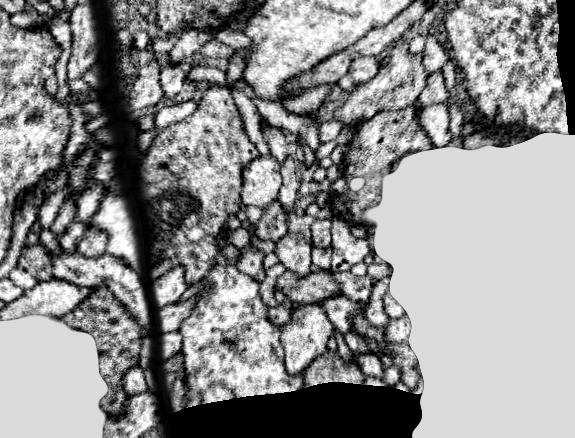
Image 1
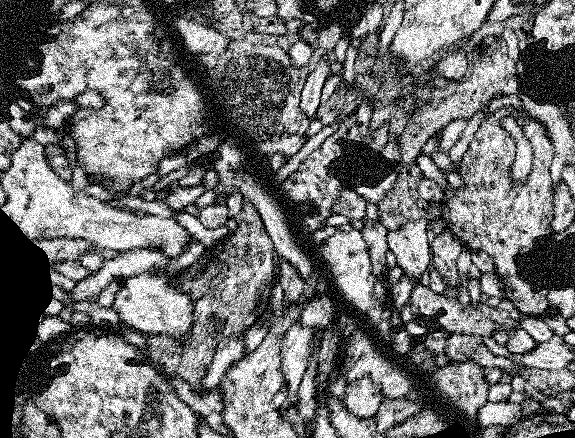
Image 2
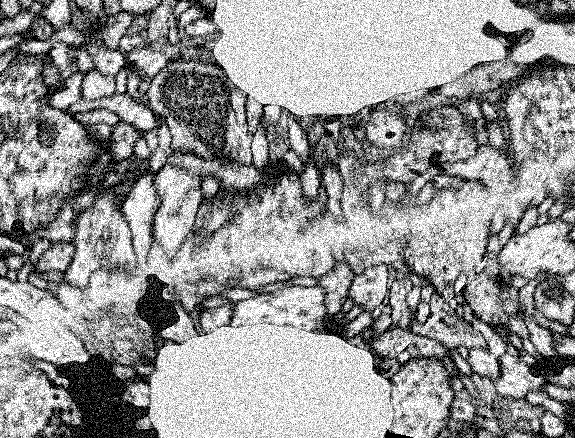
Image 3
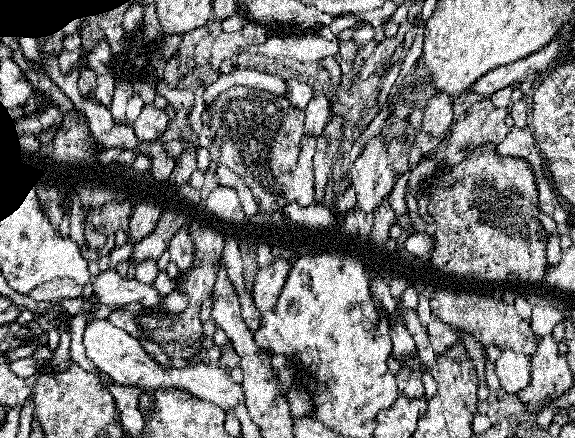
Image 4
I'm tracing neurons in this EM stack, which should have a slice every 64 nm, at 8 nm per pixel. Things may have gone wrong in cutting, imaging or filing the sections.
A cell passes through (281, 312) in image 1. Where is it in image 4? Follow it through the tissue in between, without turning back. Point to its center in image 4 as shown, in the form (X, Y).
(409, 383)

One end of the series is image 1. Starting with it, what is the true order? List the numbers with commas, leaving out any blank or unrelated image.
1, 2, 3, 4

